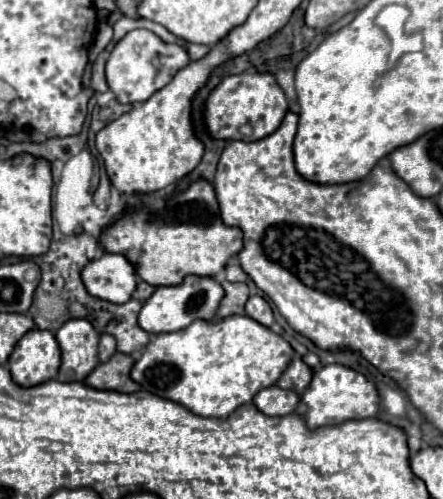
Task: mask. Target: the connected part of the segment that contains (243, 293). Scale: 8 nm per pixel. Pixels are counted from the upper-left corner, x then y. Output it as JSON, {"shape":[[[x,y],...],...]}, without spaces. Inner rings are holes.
{"shape":[[[221,280],[221,286],[223,286],[225,296],[223,296],[221,304],[219,304],[217,318],[225,318],[225,316],[231,316],[231,314],[245,314],[245,302],[249,298],[247,284]]]}

